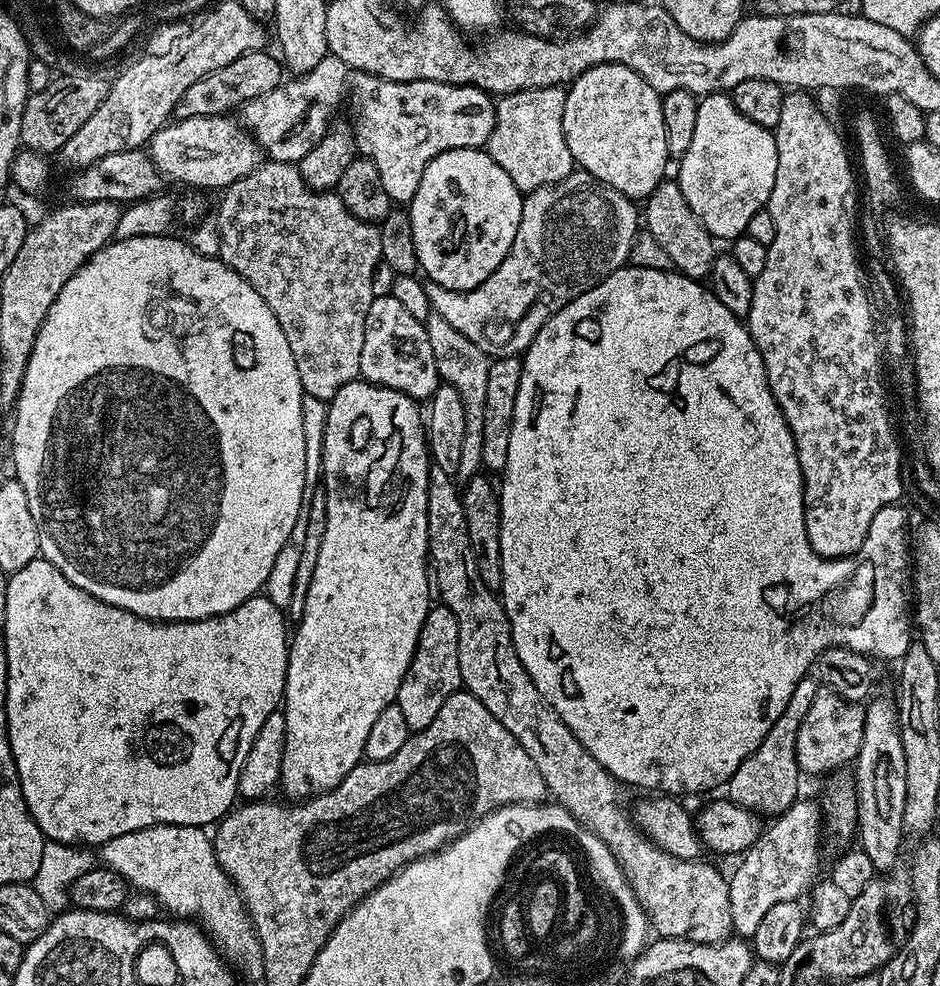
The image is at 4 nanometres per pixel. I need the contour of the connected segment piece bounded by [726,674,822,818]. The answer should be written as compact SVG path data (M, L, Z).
M812 674L804 676L802 682L794 686L794 694L790 694L786 710L782 710L778 722L770 726L770 734L762 738L762 746L758 746L758 750L754 750L754 754L750 754L750 758L746 758L746 762L742 762L742 766L738 766L738 770L734 770L734 774L728 780L727 799L738 806L749 808L764 818L775 818L796 803L801 795L800 780L802 781L796 757L798 726L802 726L802 718L806 718L806 713L810 711L810 702L814 702L814 694L820 687L820 681Z

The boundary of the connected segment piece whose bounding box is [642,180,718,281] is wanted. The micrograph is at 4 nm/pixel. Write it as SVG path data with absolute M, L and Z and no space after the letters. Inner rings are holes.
M674 180L661 181L644 202L644 207L642 218L643 221L644 218L646 220L645 229L657 239L662 250L670 255L673 267L681 275L690 277L692 280L707 279L718 255L718 250L714 248L716 242L686 202L679 183ZM644 207L646 207L645 210Z

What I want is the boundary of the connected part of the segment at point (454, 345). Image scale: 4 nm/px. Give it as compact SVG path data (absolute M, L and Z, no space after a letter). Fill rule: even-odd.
M432 314L423 321L423 326L430 338L430 350L434 350L436 376L443 383L454 386L458 394L462 394L462 406L466 410L466 434L462 441L455 479L463 482L477 475L482 468L482 414L486 410L486 374L490 358L482 350L478 350L478 346L474 346L474 342L470 342L466 334L458 334L458 330L454 330L454 326L446 322L446 318Z

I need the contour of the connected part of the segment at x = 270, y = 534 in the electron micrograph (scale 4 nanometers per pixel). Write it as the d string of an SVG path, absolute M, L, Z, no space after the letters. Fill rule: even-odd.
M172 234L162 236L139 236L125 240L113 239L105 248L98 250L76 271L62 286L58 298L50 306L46 318L36 335L34 350L30 354L30 362L26 366L24 381L20 387L20 397L16 403L16 411L12 424L12 464L16 467L15 479L19 480L22 490L26 490L26 498L30 501L30 514L34 514L34 526L38 526L38 542L40 556L49 560L53 568L57 568L69 584L86 590L93 600L101 600L110 606L122 610L130 610L132 616L141 616L150 622L171 622L187 620L195 622L211 616L221 616L234 610L251 596L257 595L267 585L270 570L274 570L274 558L278 558L278 550L286 546L294 526L302 518L306 508L306 489L308 484L308 436L304 433L306 418L302 414L302 398L306 394L302 382L298 378L298 366L294 366L294 353L286 343L286 334L282 334L282 326L278 326L278 318L274 318L274 310L262 302L262 297L242 274L238 274L230 265L216 256L203 256L187 239L175 240Z

